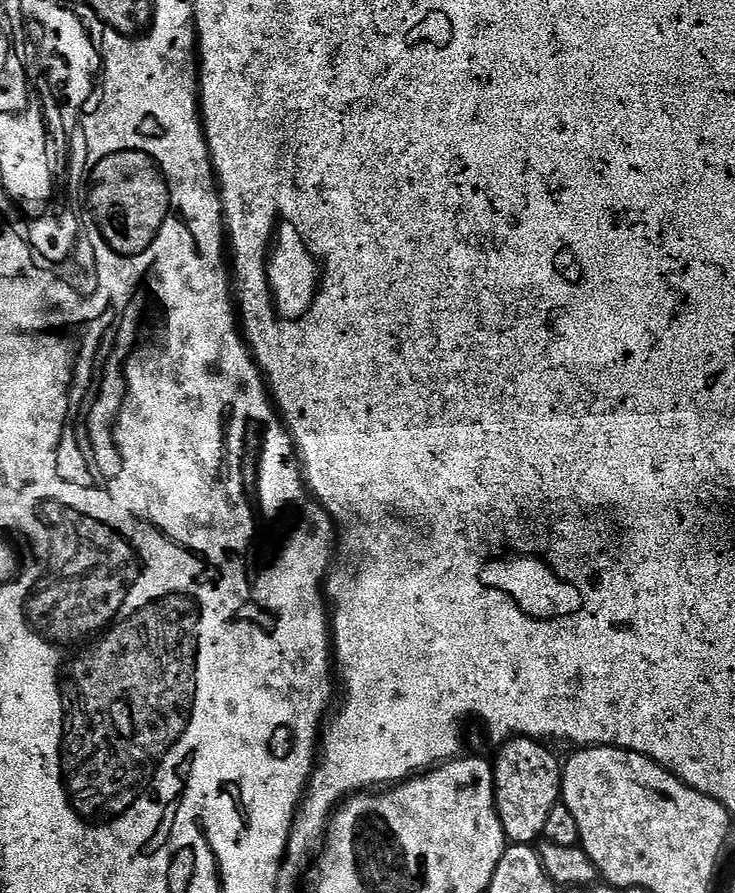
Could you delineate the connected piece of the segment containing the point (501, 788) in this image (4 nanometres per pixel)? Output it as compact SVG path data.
M511 737L499 748L501 750L492 765L496 808L499 810L503 830L511 843L535 843L543 833L550 810L556 807L562 796L561 761L547 749L549 747L545 743L532 737Z

